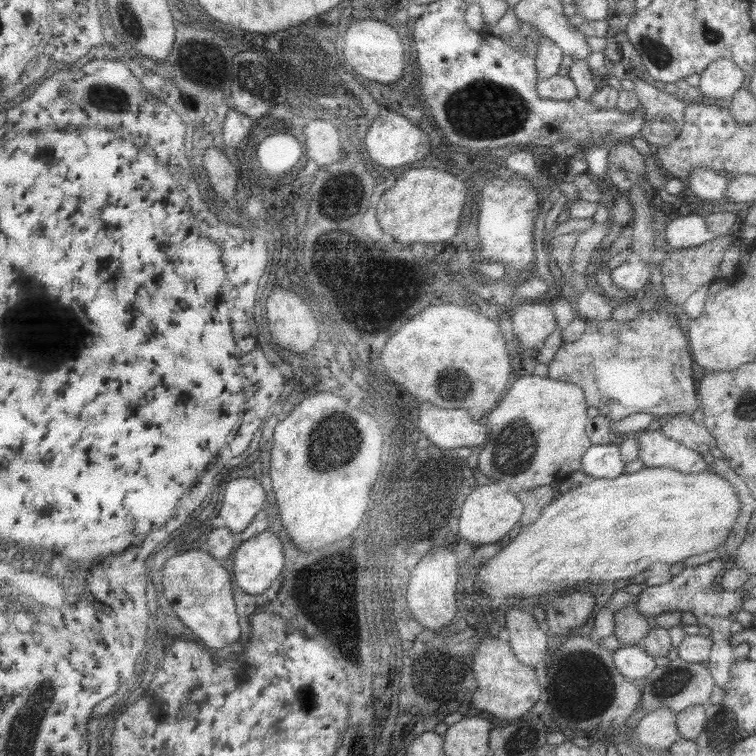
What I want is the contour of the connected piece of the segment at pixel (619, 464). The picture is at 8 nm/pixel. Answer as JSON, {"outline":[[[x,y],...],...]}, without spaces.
{"outline":[[[616,442],[592,444],[580,460],[580,471],[588,478],[615,478],[623,474],[624,466]]]}

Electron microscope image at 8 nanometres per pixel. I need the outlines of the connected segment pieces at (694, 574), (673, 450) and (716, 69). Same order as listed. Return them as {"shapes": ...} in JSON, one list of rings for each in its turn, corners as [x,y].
{"shapes":[[[[716,557],[695,567],[682,567],[667,582],[657,586],[645,587],[638,598],[634,598],[634,601],[632,601],[637,612],[645,618],[659,616],[665,612],[691,613],[695,616],[699,625],[711,630],[709,635],[712,642],[711,650],[704,664],[706,669],[709,670],[714,684],[721,688],[729,678],[731,663],[734,660],[742,659],[749,651],[749,646],[745,642],[741,642],[737,646],[729,644],[729,628],[731,628],[731,622],[735,621],[735,614],[740,610],[743,598],[737,590],[723,592],[713,590],[713,580],[717,578],[717,574],[723,572],[722,563],[721,559]]],[[[656,430],[636,435],[638,459],[645,468],[672,468],[683,474],[697,474],[707,470],[701,454],[669,440]]],[[[718,58],[699,73],[696,86],[705,98],[727,100],[739,90],[743,84],[744,74],[739,67],[726,58]]]]}

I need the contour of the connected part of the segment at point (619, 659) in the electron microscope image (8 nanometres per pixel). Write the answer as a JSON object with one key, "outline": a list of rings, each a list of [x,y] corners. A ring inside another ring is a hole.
{"outline":[[[620,646],[612,652],[617,672],[625,679],[640,683],[657,665],[658,659],[649,656],[640,646]]]}

